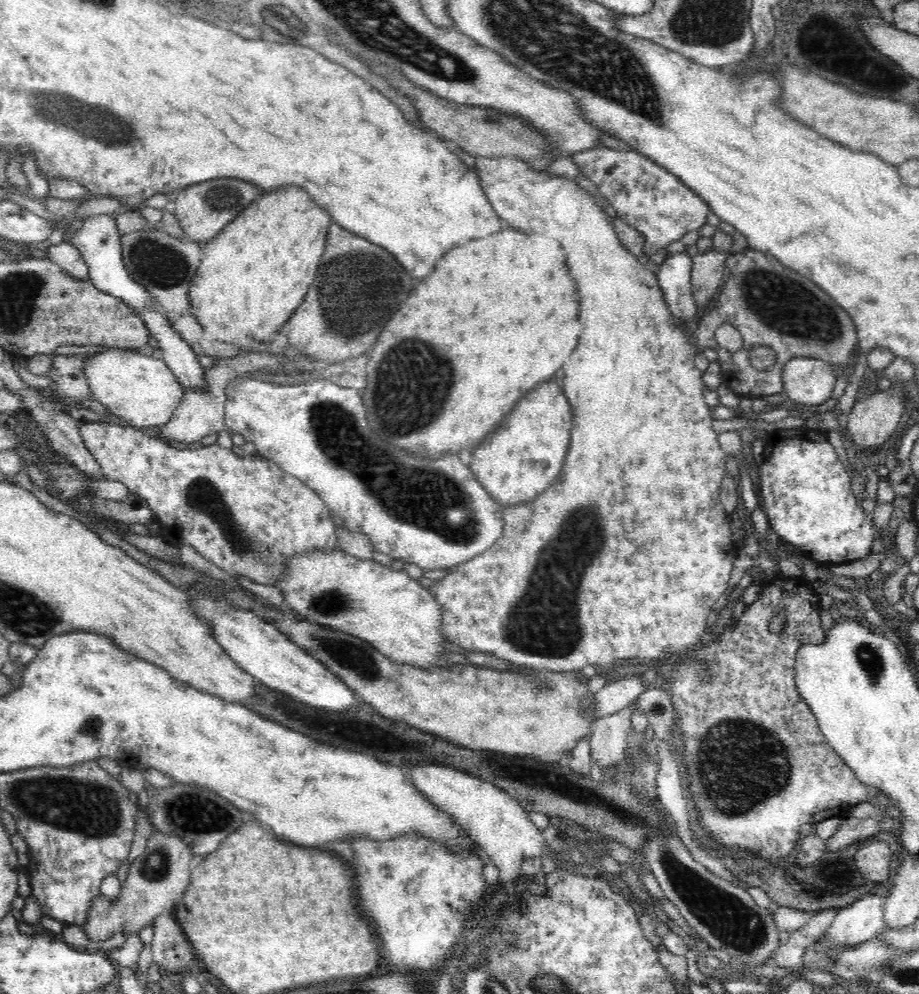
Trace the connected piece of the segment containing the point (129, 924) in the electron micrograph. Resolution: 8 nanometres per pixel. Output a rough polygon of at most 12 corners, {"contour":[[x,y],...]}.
{"contour":[[152,827],[118,902],[82,925],[94,942],[138,933],[190,885],[192,848]]}

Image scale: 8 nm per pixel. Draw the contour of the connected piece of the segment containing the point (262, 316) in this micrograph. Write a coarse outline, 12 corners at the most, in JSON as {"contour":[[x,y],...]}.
{"contour":[[263,192],[202,245],[212,341],[268,344],[316,279],[329,212]]}

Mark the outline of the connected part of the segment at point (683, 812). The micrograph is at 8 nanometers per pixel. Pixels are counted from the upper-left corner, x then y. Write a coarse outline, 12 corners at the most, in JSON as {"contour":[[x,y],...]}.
{"contour":[[654,734],[660,754],[657,798],[693,860],[748,890],[700,849],[690,830],[690,794],[680,761]]}

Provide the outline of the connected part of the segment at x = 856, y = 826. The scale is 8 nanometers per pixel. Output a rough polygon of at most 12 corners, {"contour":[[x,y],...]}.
{"contour":[[884,815],[843,817],[825,841],[836,854],[878,834]]}

